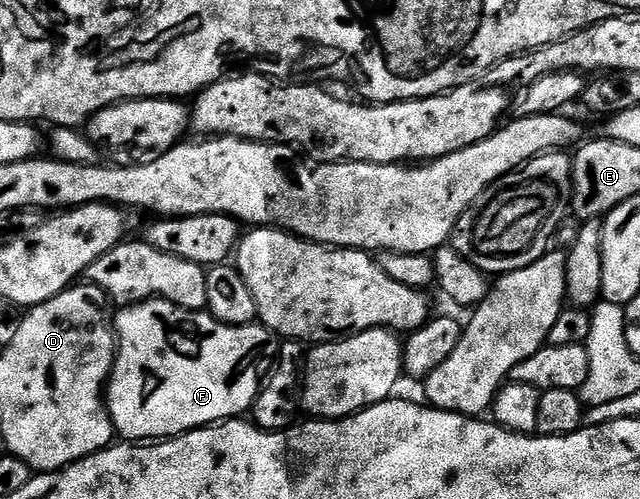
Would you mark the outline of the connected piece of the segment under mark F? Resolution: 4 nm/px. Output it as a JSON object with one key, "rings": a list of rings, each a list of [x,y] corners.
{"rings":[[[157,299],[127,305],[117,312],[112,317],[116,334],[114,370],[104,396],[114,432],[123,442],[157,443],[191,433],[193,429],[241,418],[253,410],[258,392],[278,356],[279,342],[265,325],[225,325],[209,312],[181,309],[179,305]]]}

